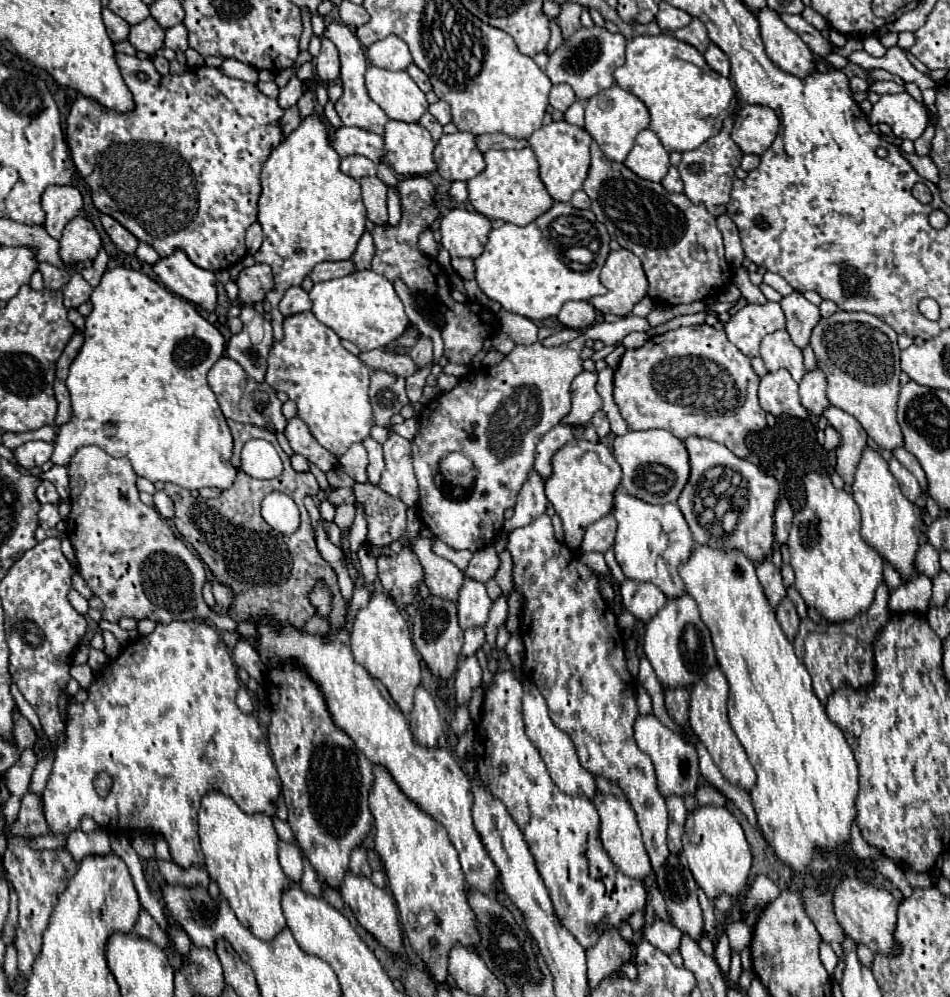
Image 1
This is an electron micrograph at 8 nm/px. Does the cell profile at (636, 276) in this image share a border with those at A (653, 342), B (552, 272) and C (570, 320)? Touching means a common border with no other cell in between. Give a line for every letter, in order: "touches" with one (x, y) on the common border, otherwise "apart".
A: apart
B: touches (600, 281)
C: touches (593, 307)

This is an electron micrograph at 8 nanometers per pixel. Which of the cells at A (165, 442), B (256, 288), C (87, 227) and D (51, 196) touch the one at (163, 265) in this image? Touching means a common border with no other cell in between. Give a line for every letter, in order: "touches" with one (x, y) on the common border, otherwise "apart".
A: touches (172, 291)
B: apart
C: apart
D: apart

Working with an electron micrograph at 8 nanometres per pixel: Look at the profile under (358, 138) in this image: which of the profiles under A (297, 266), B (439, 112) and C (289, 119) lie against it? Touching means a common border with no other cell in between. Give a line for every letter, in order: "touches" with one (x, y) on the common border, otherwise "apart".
A: touches (333, 145)
B: apart
C: apart

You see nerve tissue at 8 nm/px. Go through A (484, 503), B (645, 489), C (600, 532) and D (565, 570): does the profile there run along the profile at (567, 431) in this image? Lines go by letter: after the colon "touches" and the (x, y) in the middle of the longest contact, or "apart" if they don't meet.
A: touches (539, 441)
B: apart
C: apart
D: apart

